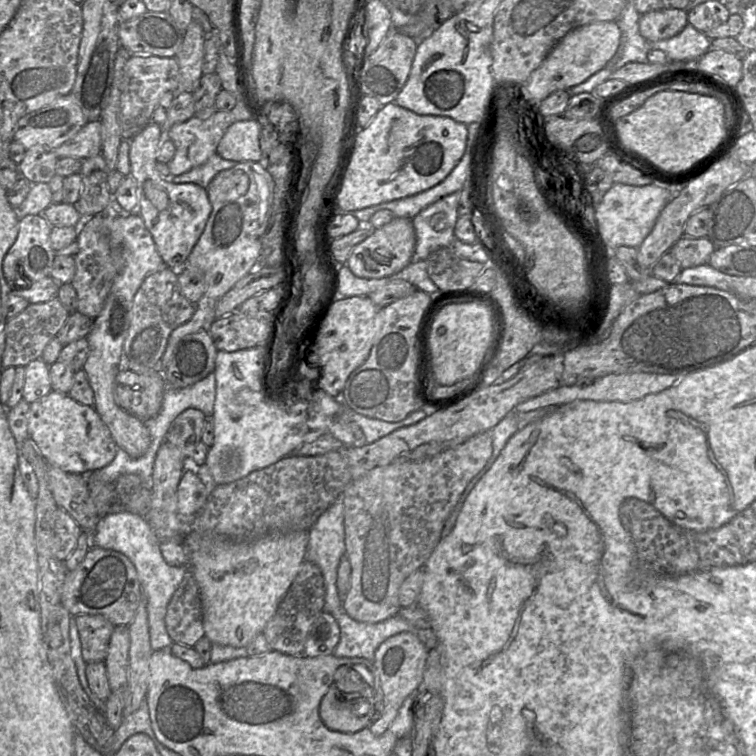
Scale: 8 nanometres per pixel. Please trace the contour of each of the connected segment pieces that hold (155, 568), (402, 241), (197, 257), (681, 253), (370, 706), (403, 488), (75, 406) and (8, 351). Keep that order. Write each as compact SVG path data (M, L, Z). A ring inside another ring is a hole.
M121 511L104 515L90 533L91 547L99 547L124 554L134 565L142 590L142 599L146 604L150 644L153 651L169 650L171 640L165 626L165 615L169 601L186 575L184 566L168 564L160 551L160 542L156 539L148 521L142 516Z
M395 217L389 223L374 232L356 245L346 265L353 274L360 278L378 279L393 275L405 268L411 261L416 244L412 219Z
M243 161L219 172L208 185L207 193L212 205L205 228L189 254L183 267L202 271L206 291L195 304L195 313L189 321L177 327L170 335L158 370L164 371L183 337L208 330L215 318L215 306L241 278L256 265L262 249L262 236L266 230L274 198L274 180L260 162Z
M681 237L669 250L681 269L706 264L715 248L707 238Z
M340 667L334 674L328 692L322 698L319 715L324 725L330 730L341 733L355 733L370 727L378 716L375 708L375 689L363 682L350 667ZM358 707L358 712L354 708Z
M483 432L424 461L394 460L388 465L376 467L345 488L342 494L345 546L351 565L351 586L343 601L344 612L364 623L378 623L399 613L402 583L411 573L424 567L442 538L442 529L451 510L491 455L491 433Z
M55 390L29 405L28 433L50 466L69 473L88 475L101 469L115 458L118 449L93 406L83 405Z
M58 297L45 303L30 304L6 323L2 367L25 367L31 361L40 358L46 345L57 335L69 316L70 313Z

